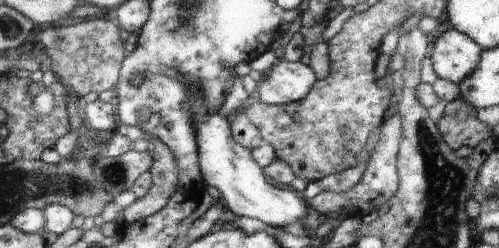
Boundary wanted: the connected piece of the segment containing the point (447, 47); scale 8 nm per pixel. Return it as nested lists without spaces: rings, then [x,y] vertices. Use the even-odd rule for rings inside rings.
[[[450,28],[432,38],[429,57],[439,79],[460,85],[478,68],[482,52],[474,40]]]

